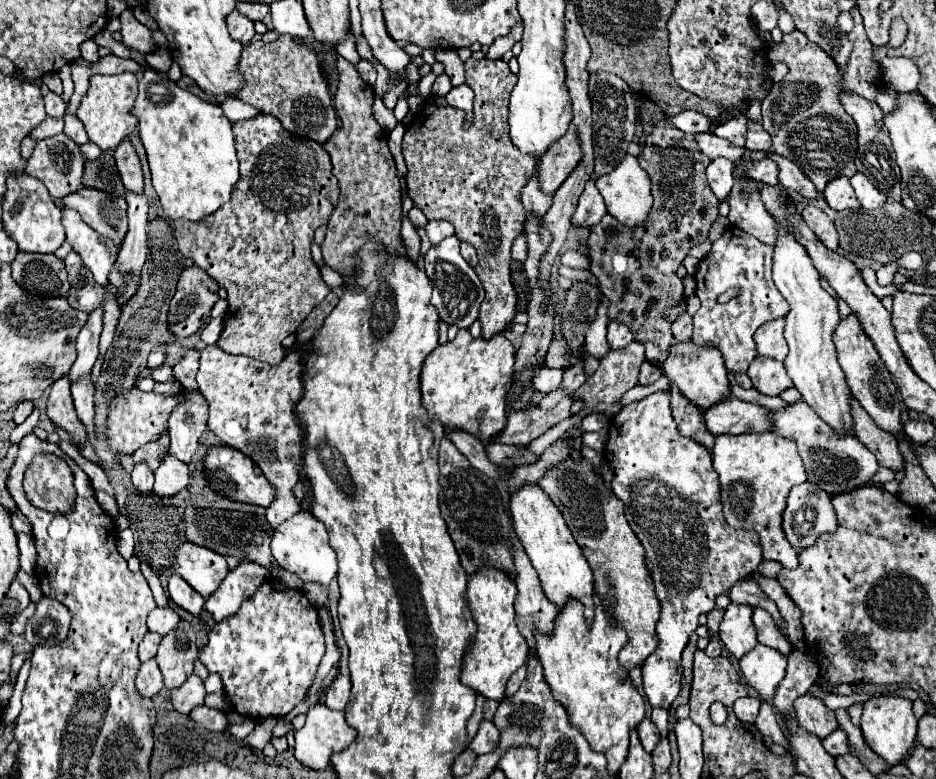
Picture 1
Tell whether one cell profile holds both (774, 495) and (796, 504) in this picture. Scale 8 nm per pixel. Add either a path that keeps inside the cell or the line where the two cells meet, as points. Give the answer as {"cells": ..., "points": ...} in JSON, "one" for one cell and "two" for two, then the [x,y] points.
{"cells":"two","points":[[798,553],[792,548],[792,545],[786,538],[782,526],[783,513],[790,490],[794,486],[807,481]]}

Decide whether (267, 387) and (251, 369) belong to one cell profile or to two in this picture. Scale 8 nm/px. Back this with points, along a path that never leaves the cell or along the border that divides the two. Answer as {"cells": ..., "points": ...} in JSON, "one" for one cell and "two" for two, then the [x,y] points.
{"cells":"one","points":[[248,376]]}

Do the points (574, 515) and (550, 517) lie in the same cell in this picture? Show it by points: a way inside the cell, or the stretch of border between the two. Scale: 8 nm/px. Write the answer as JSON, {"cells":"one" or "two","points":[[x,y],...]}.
{"cells":"two","points":[[544,491],[550,495],[554,504],[558,505],[559,511],[562,513],[568,528],[570,528],[572,536],[574,536],[578,543]]}

